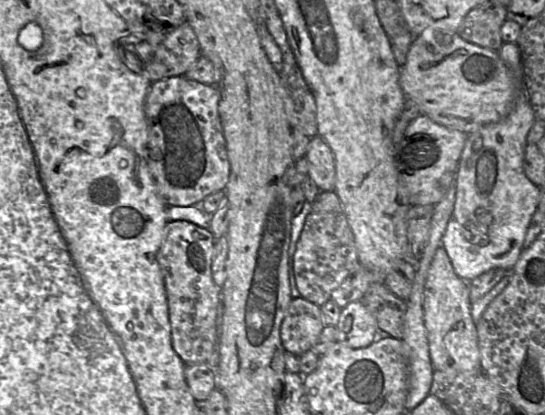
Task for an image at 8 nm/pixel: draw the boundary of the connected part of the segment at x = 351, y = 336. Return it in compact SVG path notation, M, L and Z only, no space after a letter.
M361 300L352 302L341 310L336 329L336 342L351 348L369 346L374 342L376 330L380 330Z

